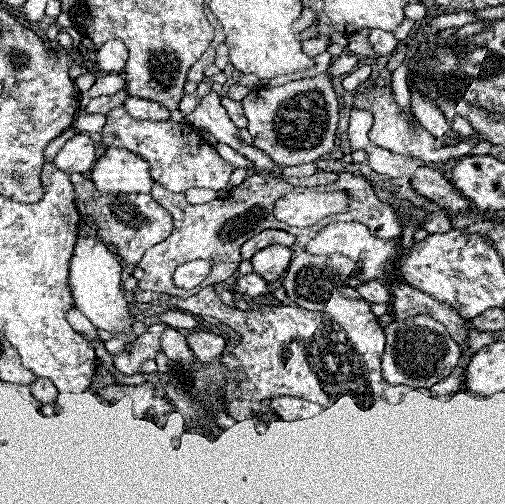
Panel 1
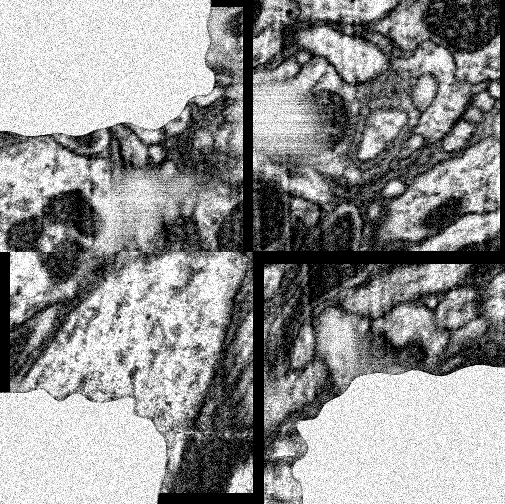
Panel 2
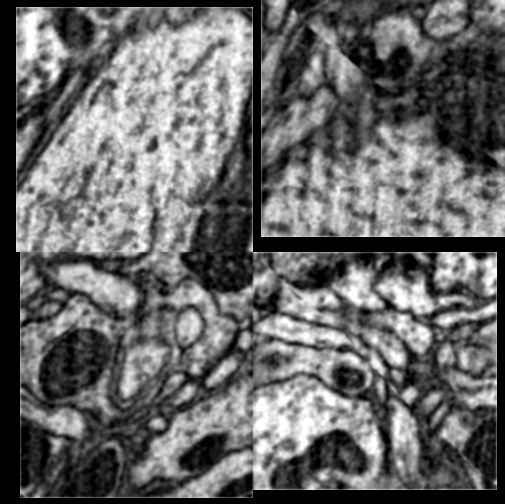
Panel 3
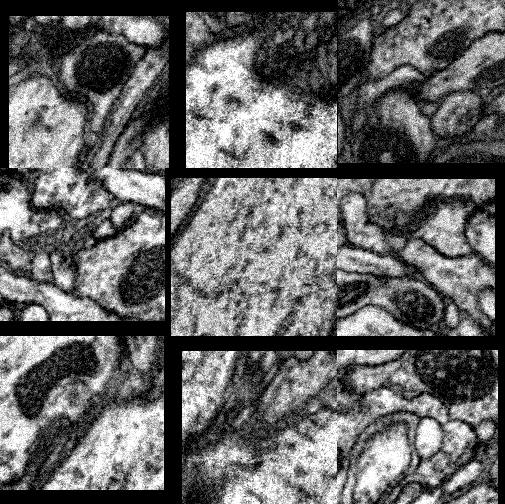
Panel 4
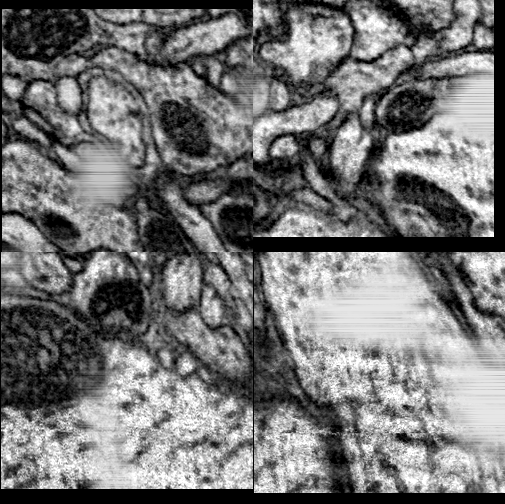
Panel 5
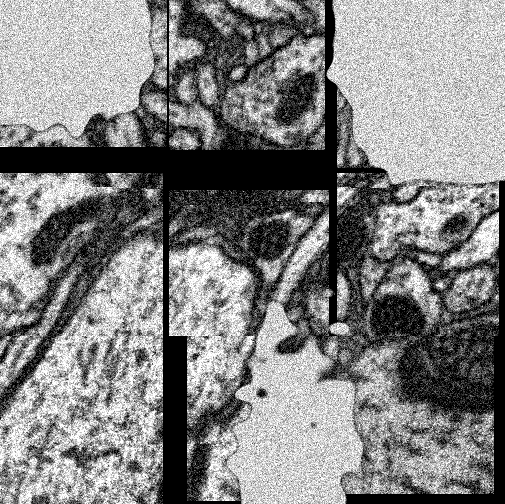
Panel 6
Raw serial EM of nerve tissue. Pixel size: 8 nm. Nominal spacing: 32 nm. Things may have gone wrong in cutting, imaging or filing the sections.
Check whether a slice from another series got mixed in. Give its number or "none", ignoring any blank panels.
1

